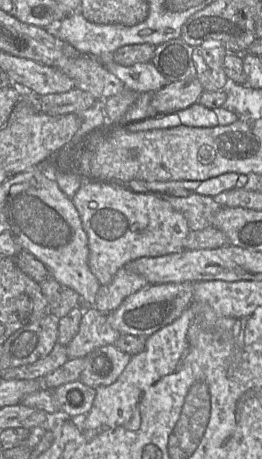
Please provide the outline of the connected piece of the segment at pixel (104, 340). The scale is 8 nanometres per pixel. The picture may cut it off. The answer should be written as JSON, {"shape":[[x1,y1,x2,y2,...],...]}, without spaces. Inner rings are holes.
{"shape":[[94,307,84,310,79,331,66,347,69,359,85,358,100,347,115,344,122,334,109,325,107,314]]}

